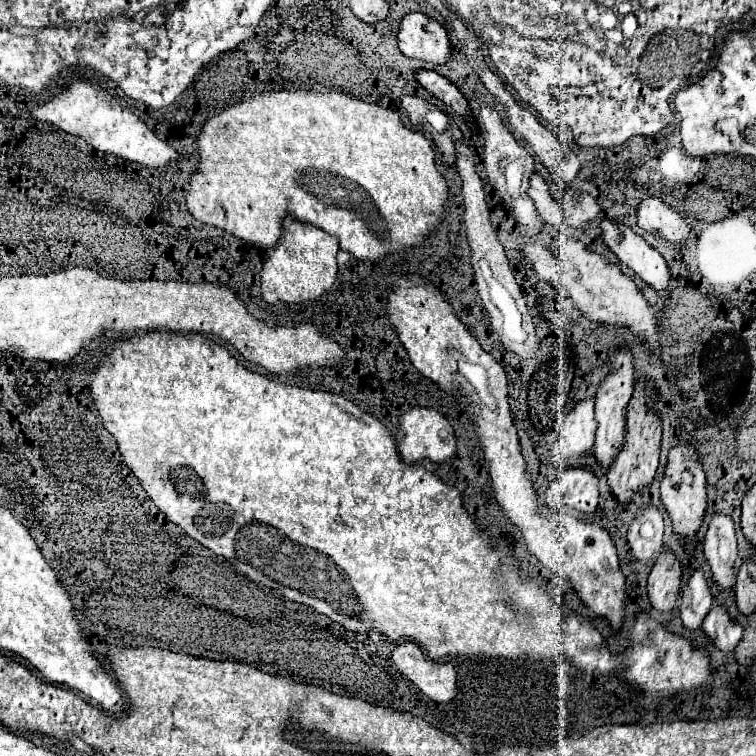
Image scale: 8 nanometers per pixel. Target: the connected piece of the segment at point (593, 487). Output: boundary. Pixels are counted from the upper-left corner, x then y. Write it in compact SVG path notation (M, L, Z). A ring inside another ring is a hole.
M589 466L567 468L547 488L545 502L555 512L563 508L593 512L599 502L599 476Z

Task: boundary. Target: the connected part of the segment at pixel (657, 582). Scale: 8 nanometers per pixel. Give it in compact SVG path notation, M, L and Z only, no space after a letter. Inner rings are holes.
M663 546L647 580L651 604L663 612L675 608L679 584L681 584L681 562L677 562L675 554Z

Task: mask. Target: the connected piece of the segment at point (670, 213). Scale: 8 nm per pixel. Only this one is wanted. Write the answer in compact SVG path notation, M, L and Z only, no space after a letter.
M647 198L639 206L639 222L647 230L657 230L657 234L673 244L683 244L689 236L689 226L685 218L669 208L661 198Z

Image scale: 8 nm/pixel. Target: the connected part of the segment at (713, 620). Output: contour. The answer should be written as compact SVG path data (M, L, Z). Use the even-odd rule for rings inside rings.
M713 606L709 610L709 616L703 620L703 630L725 652L733 652L743 632L741 624L729 616L725 606Z

